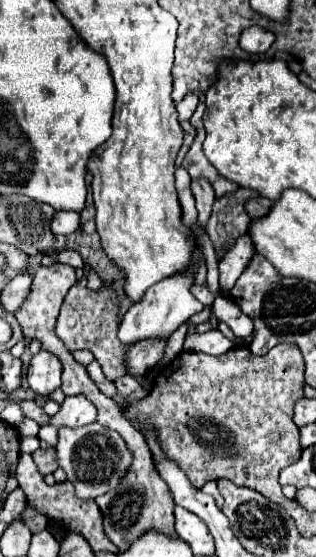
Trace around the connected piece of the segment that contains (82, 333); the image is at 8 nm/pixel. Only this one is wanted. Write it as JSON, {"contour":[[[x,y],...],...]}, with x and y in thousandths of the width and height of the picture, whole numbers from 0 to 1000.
{"contour":[[[263,501],[218,519],[180,573],[180,605],[206,616],[206,623],[218,630],[282,627],[345,684],[364,684],[370,677],[396,673],[389,645],[396,645],[396,630],[408,627],[370,609],[370,587],[377,587],[370,555],[377,548],[364,540],[364,526],[339,512],[307,526],[307,522],[282,522],[275,501]]]}

